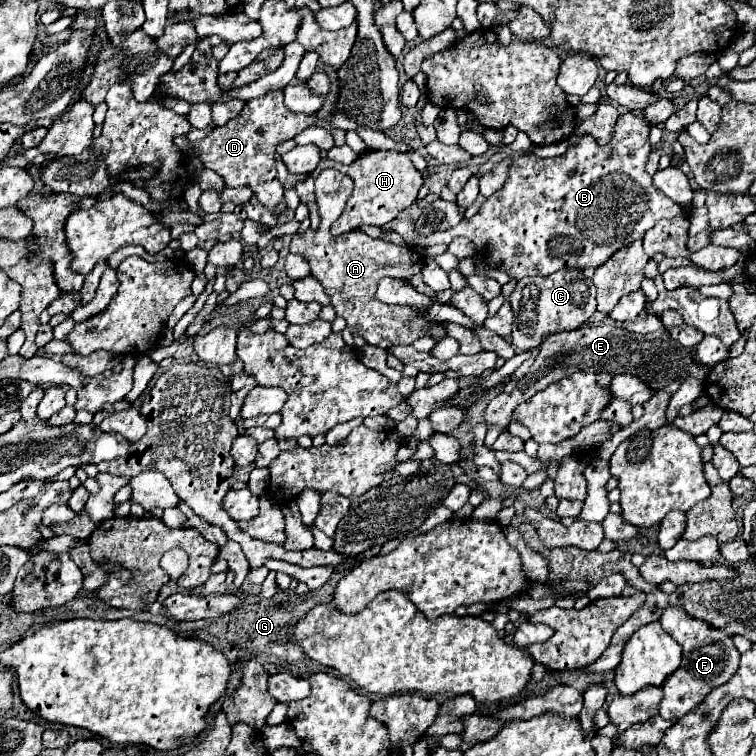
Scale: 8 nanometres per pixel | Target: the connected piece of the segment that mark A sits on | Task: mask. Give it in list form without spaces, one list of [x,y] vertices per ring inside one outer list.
[[[318,226],[316,230],[294,234],[290,242],[290,252],[302,254],[306,256],[306,260],[310,260],[312,276],[320,280],[324,290],[332,296],[332,306],[336,310],[337,317],[344,318],[348,330],[362,336],[368,344],[380,348],[392,348],[392,346],[411,344],[420,336],[430,336],[434,340],[444,338],[442,322],[428,318],[428,310],[398,306],[398,304],[392,306],[376,298],[378,282],[384,276],[392,276],[392,278],[408,280],[420,294],[430,296],[432,302],[436,300],[436,292],[432,292],[422,280],[422,268],[426,262],[418,250],[412,250],[410,246],[398,246],[388,240],[370,238],[360,230],[334,238],[330,234],[330,228]]]

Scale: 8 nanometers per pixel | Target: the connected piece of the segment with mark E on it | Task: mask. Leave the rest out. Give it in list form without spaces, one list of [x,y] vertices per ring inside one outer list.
[[[602,324],[602,326],[582,326],[572,332],[556,332],[548,336],[542,346],[540,354],[536,356],[534,364],[526,372],[526,376],[516,384],[516,388],[506,394],[498,394],[486,408],[484,422],[488,426],[508,426],[512,420],[512,412],[524,402],[530,400],[536,392],[548,388],[550,384],[562,380],[564,376],[572,376],[574,372],[610,372],[610,374],[638,374],[642,382],[646,382],[654,390],[666,390],[668,394],[674,394],[680,384],[688,378],[700,378],[704,380],[708,374],[708,368],[696,366],[692,360],[692,354],[688,348],[682,348],[672,340],[668,330],[660,328],[660,332],[652,334],[636,334],[628,332],[624,328]]]

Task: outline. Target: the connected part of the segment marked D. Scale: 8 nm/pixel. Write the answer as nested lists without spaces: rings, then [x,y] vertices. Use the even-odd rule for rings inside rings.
[[[268,92],[268,96],[248,100],[248,104],[236,118],[232,118],[224,126],[214,126],[206,138],[190,142],[188,148],[180,152],[186,156],[186,152],[192,150],[206,168],[214,170],[218,176],[224,178],[228,188],[250,186],[258,202],[266,208],[272,208],[282,202],[284,194],[284,188],[276,176],[274,148],[284,140],[296,138],[302,130],[318,124],[318,120],[318,114],[288,110],[282,92]]]

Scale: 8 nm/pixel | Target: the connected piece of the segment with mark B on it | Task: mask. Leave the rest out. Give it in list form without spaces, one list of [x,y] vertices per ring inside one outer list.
[[[628,112],[620,116],[608,146],[600,146],[590,134],[586,134],[578,146],[570,146],[566,154],[558,158],[538,158],[536,154],[518,156],[512,160],[510,176],[504,188],[486,198],[476,216],[462,220],[452,230],[436,232],[432,238],[446,240],[466,236],[475,244],[478,252],[484,251],[488,254],[488,260],[500,262],[502,270],[516,280],[524,276],[550,276],[560,268],[598,268],[618,248],[624,248],[634,240],[642,240],[658,220],[686,212],[680,204],[666,198],[644,170],[652,150],[648,134],[648,120]]]

